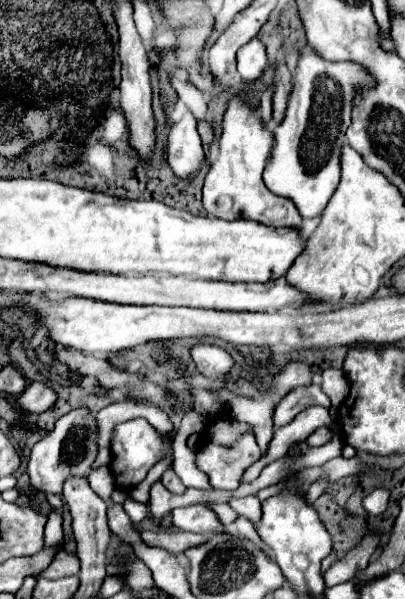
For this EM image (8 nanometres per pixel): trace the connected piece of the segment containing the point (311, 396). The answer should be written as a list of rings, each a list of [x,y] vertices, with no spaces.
[[[308,384],[308,386],[298,386],[294,388],[274,410],[274,428],[280,428],[288,422],[292,422],[302,410],[310,406],[324,406],[330,408],[331,402],[328,396],[322,392],[318,384]]]

